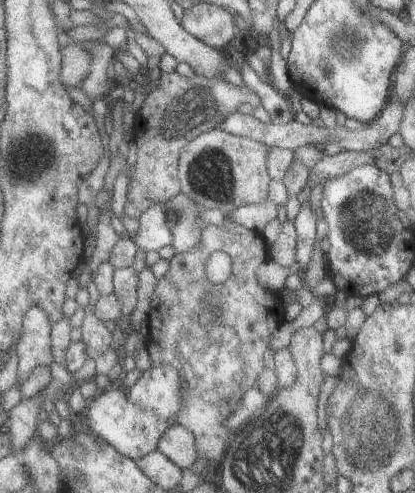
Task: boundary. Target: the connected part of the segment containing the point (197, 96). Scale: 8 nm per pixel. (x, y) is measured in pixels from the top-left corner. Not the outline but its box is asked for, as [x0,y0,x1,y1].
[123,71,258,220]

